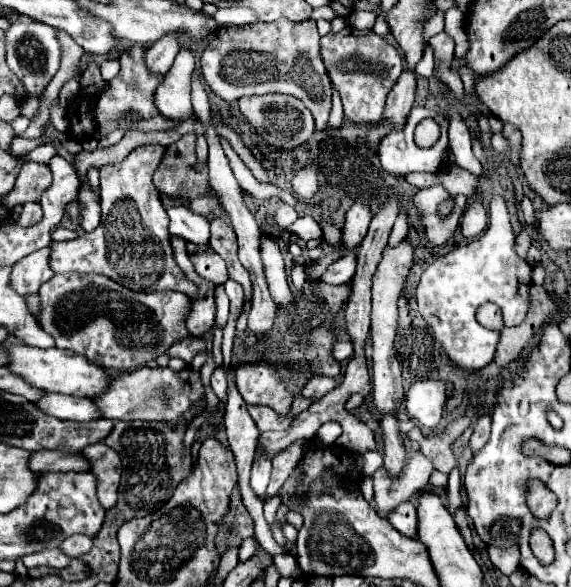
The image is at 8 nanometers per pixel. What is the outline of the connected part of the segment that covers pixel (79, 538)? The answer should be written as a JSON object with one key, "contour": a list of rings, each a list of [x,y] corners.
{"contour":[[[72,535],[72,537],[68,537],[58,549],[64,553],[64,555],[68,555],[68,557],[80,557],[80,555],[84,555],[84,553],[88,553],[88,549],[92,547],[92,539],[90,537],[86,537],[86,535]]]}

